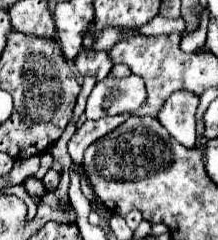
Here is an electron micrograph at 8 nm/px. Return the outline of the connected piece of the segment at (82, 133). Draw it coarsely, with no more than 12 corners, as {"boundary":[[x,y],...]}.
{"boundary":[[131,115],[85,121],[69,141],[69,155],[83,161],[83,151]]}

